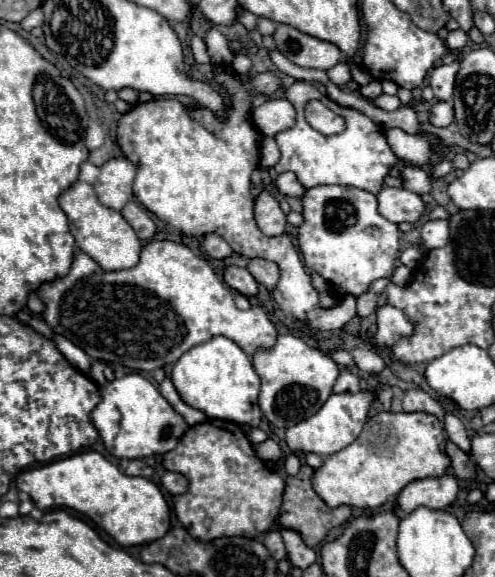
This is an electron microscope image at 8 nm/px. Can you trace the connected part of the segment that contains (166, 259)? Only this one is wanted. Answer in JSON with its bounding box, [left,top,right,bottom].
[37,241,277,371]

